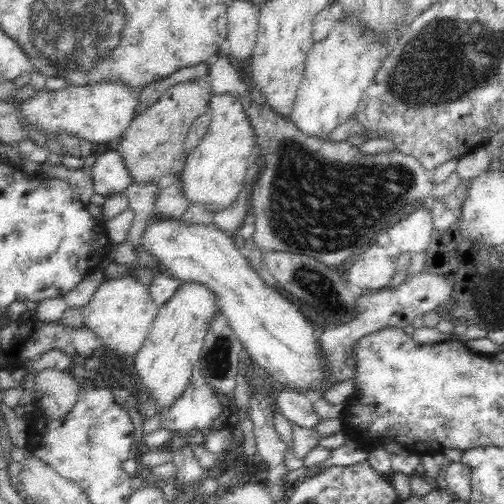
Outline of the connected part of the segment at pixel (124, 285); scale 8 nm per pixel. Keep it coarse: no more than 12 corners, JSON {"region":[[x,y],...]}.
{"region":[[125,271],[81,313],[103,344],[137,354],[160,306]]}

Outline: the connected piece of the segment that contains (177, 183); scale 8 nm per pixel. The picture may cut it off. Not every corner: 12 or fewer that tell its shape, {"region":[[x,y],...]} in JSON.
{"region":[[182,176],[158,182],[154,217],[180,220],[191,204]]}

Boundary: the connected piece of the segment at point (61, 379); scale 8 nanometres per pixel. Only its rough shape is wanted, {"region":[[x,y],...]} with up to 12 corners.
{"region":[[47,368],[33,388],[42,412],[63,419],[81,391],[73,372]]}

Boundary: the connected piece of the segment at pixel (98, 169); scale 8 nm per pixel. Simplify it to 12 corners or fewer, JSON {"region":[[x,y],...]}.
{"region":[[117,150],[92,166],[95,194],[124,194],[135,182]]}

